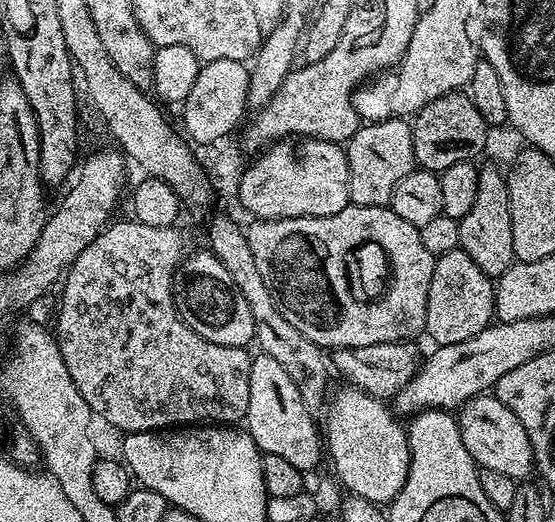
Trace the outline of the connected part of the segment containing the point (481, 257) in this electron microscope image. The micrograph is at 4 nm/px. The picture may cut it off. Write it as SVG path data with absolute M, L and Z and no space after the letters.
M482 166L478 171L480 185L476 188L476 201L472 212L460 219L460 240L458 245L483 272L491 276L503 274L515 261L512 248L512 220L510 219L510 197L505 173L494 166Z

